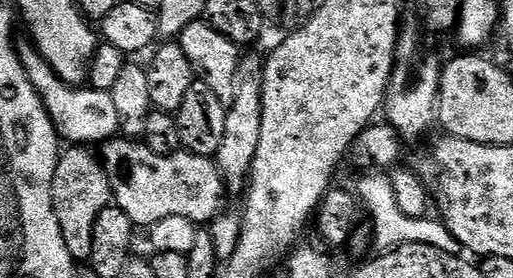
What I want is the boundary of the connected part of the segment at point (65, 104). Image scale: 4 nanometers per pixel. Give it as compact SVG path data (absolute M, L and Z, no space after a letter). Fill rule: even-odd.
M18 39L16 43L20 62L23 64L24 70L27 72L28 78L31 80L33 86L39 92L45 107L52 118L54 126L57 127L57 131L64 141L67 139L67 142L71 144L93 144L89 142L95 142L97 140L99 140L98 142L105 142L118 135L121 121L119 120L119 114L116 111L115 100L112 99L108 90L95 90L91 86L81 87L64 82L46 62L45 58L42 57L37 47L33 45L30 39Z

